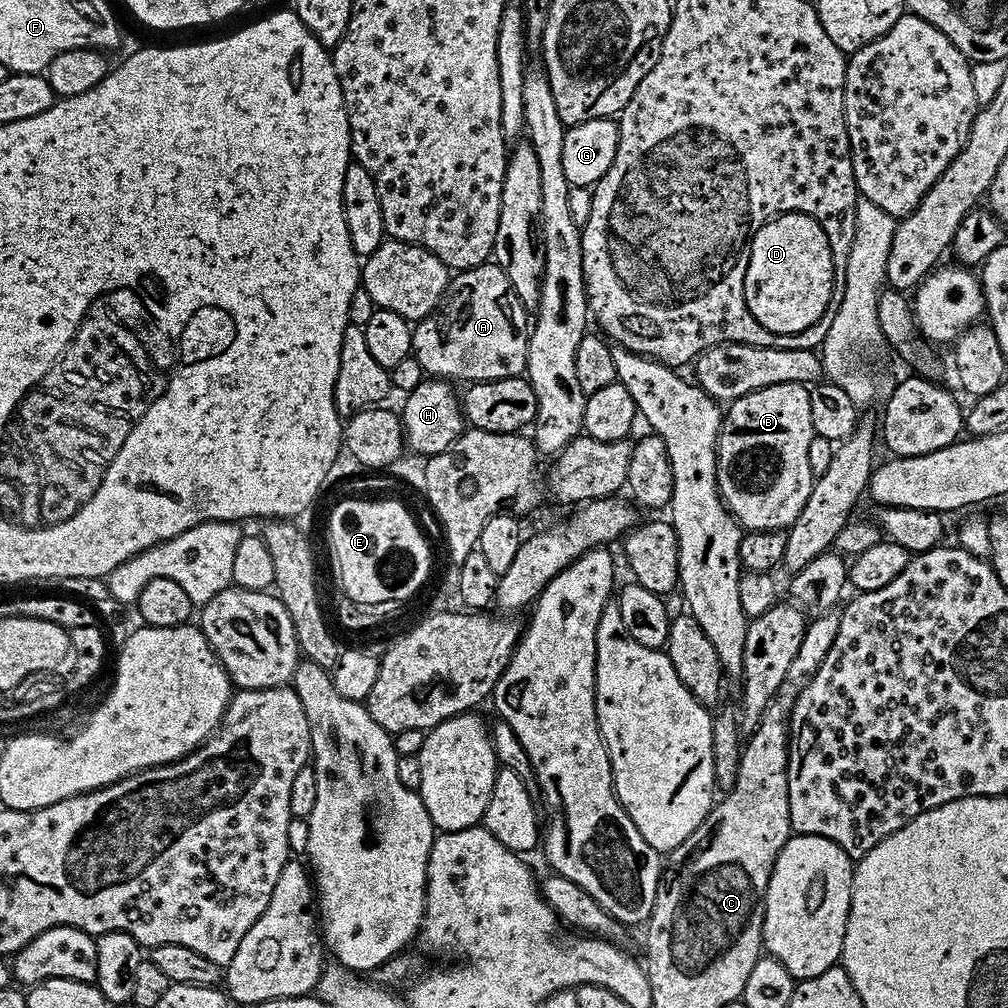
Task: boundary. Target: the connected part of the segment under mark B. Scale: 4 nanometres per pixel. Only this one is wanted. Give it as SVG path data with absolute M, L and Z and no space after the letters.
M802 384L766 386L731 401L723 413L716 443L716 484L741 529L787 530L810 498L814 477L808 451L814 433L808 394Z

